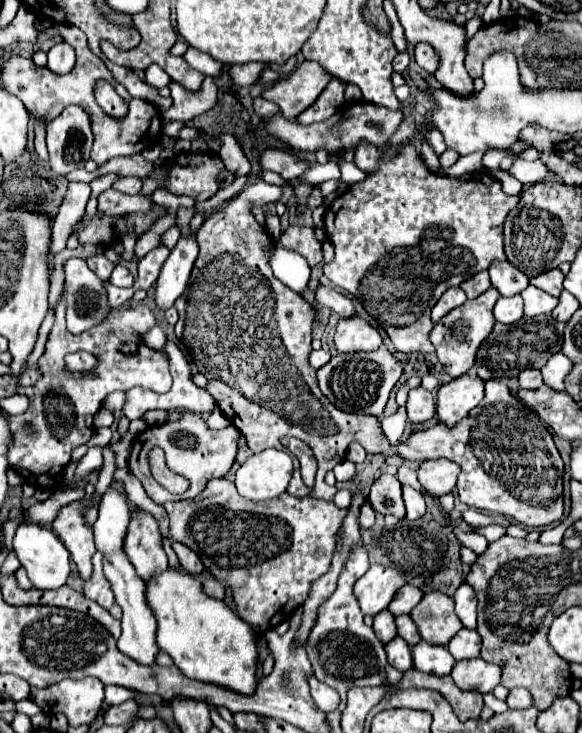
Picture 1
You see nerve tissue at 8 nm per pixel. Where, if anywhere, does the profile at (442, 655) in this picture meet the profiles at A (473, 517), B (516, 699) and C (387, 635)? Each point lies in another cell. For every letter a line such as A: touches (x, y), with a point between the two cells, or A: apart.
A: apart
B: apart
C: apart

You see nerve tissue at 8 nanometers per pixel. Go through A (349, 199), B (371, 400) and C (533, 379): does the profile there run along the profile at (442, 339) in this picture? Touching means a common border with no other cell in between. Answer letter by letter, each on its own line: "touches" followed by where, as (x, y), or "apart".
A: touches (430, 338)
B: apart
C: apart

